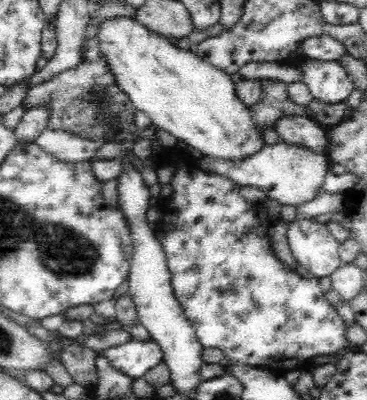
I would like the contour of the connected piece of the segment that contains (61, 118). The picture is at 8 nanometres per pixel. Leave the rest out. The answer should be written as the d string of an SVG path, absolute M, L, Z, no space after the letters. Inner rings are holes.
M103 58L93 62L81 62L73 69L66 69L55 77L30 87L21 99L19 107L23 113L33 108L49 110L49 117L45 129L69 132L85 139L103 142L111 130L129 131L133 123L135 106L129 101L127 95L115 85L115 80L105 64ZM111 118L111 121L106 121Z

